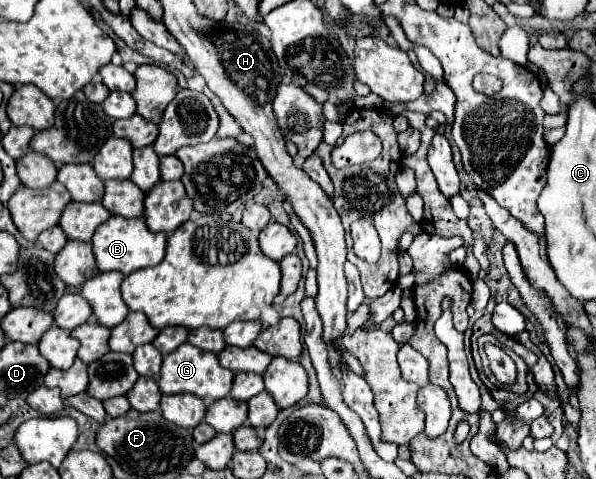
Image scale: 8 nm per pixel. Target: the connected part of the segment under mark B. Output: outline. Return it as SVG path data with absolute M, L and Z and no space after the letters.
M111 216L93 234L93 254L97 260L99 272L117 270L127 276L135 270L159 264L165 256L165 242L167 242L167 234L149 232L143 218L129 218L127 220L123 216Z

